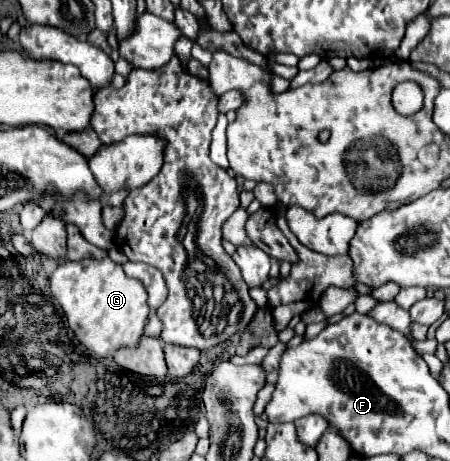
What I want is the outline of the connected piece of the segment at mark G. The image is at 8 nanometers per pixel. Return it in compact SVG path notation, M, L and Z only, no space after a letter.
M108 256L102 260L86 258L78 262L62 262L50 274L50 292L62 306L70 328L78 340L98 356L110 356L122 346L134 346L144 334L150 314L144 286L128 278L120 264Z

